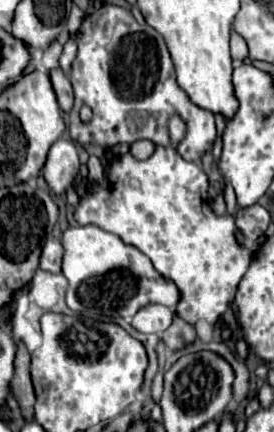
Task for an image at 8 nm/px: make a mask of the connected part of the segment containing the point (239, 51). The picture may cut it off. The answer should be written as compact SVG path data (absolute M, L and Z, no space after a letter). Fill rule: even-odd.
M231 30L231 58L235 62L241 62L245 56L247 56L247 44L245 44L245 40L235 30Z

